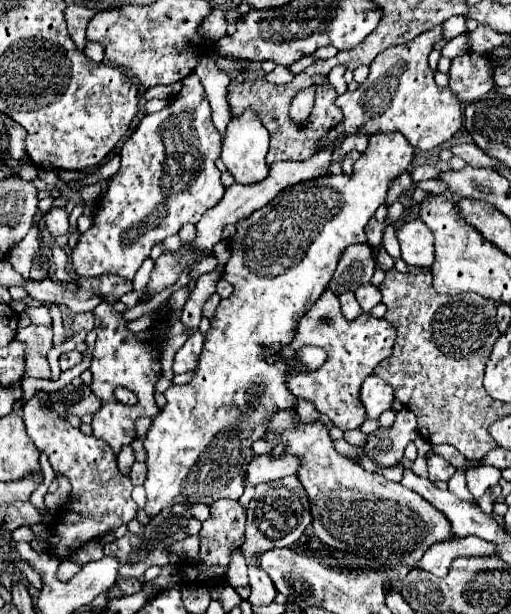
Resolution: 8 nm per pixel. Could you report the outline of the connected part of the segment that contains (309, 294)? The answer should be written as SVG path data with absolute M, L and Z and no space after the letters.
M380 132L368 138L368 148L356 160L352 174L324 176L324 198L306 184L294 184L284 188L274 200L264 208L252 212L252 216L236 222L236 234L230 240L232 256L224 266L224 280L234 286L234 292L220 300L214 318L210 320L210 330L204 336L204 348L194 368L194 378L188 384L172 384L164 396L166 406L152 420L148 428L144 448L148 452L148 476L146 488L146 514L156 516L162 508L172 504L214 504L220 498L238 500L244 490L244 476L248 470L248 460L252 460L252 444L264 438L268 432L268 416L280 408L298 406L296 398L288 392L286 380L292 374L312 372L320 368L326 360L326 352L318 346L304 346L296 350L296 364L290 368L278 352L292 344L300 318L308 308L322 296L336 270L336 264L350 244L364 244L364 226L374 216L378 206L386 202L388 186L392 180L402 176L414 160L414 148L408 144L400 132Z

